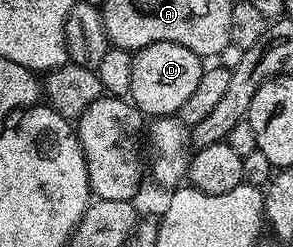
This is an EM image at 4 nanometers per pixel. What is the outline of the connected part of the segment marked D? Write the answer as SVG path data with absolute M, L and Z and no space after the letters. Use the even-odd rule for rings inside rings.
M156 42L150 46L142 46L133 54L129 89L132 105L142 115L153 120L180 115L183 104L187 104L199 85L202 69L203 59L191 52L191 48L183 48L178 42Z

